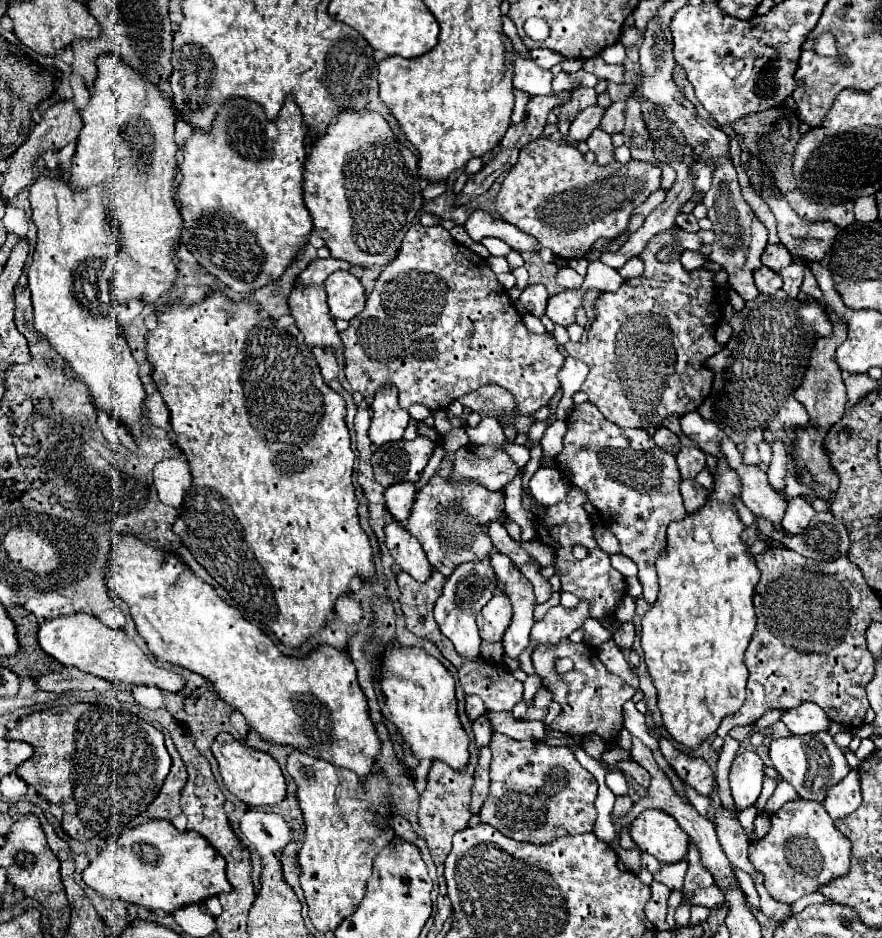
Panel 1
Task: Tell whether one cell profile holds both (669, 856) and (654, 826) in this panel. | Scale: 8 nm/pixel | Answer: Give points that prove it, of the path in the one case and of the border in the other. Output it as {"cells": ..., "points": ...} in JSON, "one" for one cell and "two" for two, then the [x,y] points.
{"cells":"one","points":[[667,854]]}

